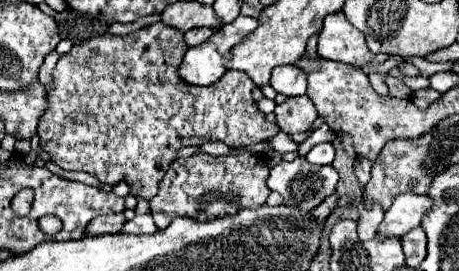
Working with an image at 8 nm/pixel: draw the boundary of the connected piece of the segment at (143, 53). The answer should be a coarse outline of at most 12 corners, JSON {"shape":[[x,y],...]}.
{"shape":[[162,21],[60,57],[66,171],[150,201],[180,147],[278,133],[246,73],[184,83]]}

